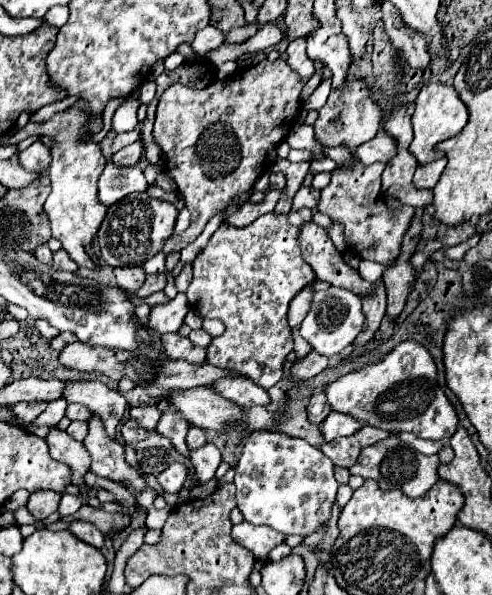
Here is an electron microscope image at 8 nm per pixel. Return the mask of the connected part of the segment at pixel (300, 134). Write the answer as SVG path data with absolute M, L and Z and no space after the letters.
M310 124L294 126L294 128L288 132L286 142L288 142L290 146L300 148L300 150L310 150L310 152L314 154L314 160L326 158L324 152L322 152L322 144L318 144L318 142L314 140L314 126L310 126Z

